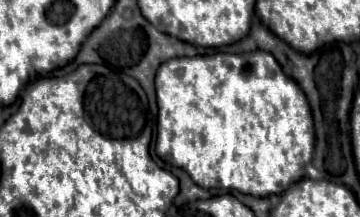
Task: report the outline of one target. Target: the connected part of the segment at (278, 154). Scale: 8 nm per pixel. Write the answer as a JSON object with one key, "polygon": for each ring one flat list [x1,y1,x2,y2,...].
{"polygon":[[256,49,254,53,214,53,214,55,196,55,196,57,174,57,164,61,156,73,156,101,158,101,158,139,156,139,156,153,170,165,182,167,196,185,200,187,220,187,220,189,236,189,240,193,266,197,272,193,284,193,288,185,300,181,304,177,304,167,312,161,314,153,314,123,308,99,300,85,292,81,280,67,280,63,268,51]]}

